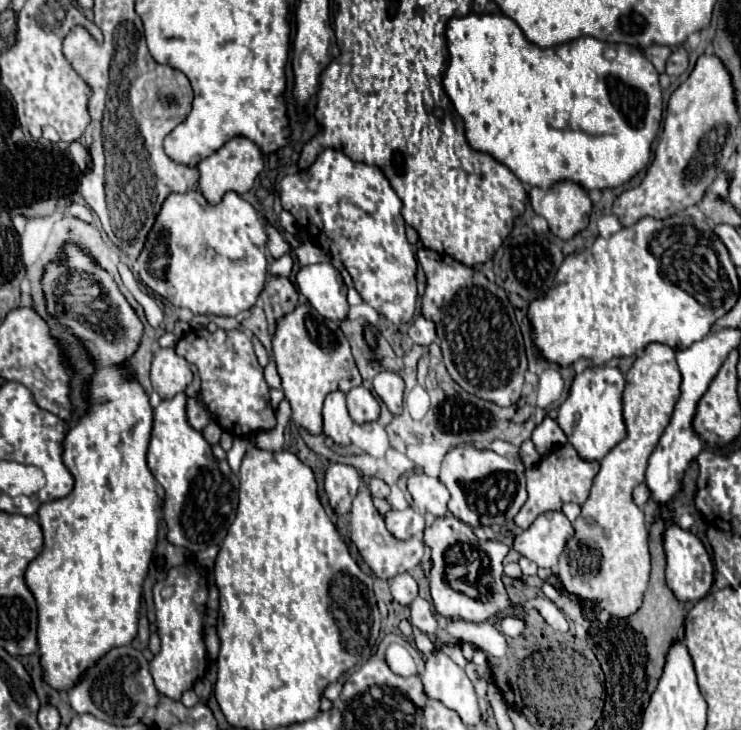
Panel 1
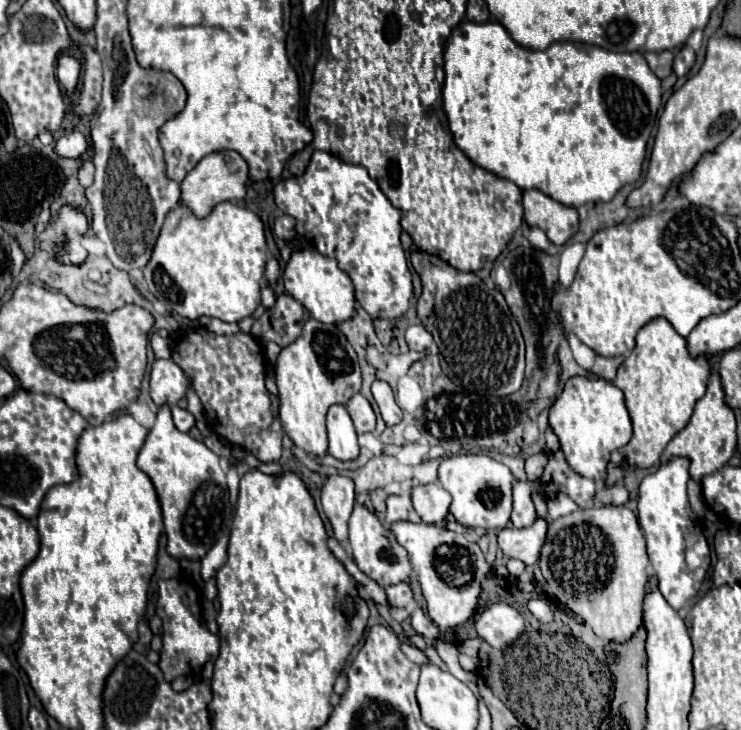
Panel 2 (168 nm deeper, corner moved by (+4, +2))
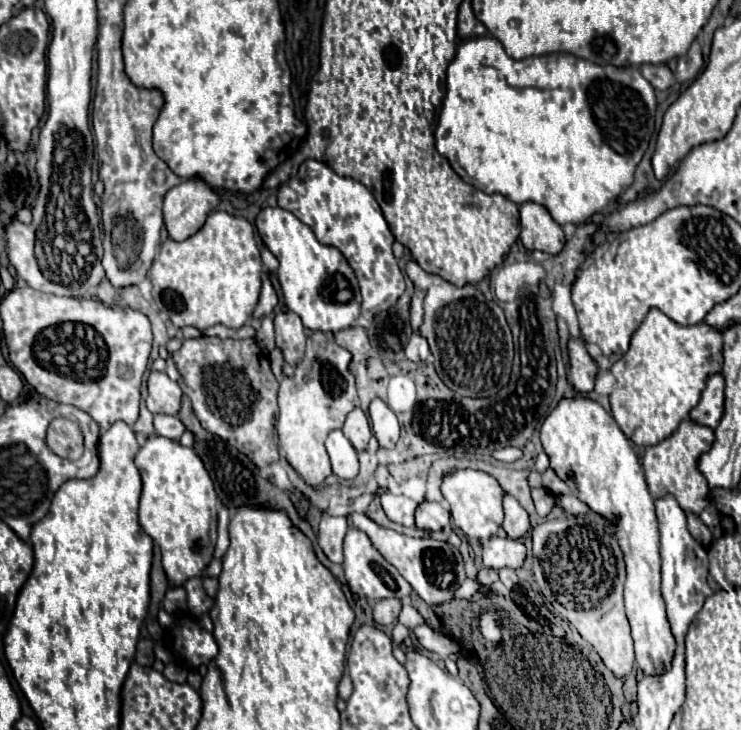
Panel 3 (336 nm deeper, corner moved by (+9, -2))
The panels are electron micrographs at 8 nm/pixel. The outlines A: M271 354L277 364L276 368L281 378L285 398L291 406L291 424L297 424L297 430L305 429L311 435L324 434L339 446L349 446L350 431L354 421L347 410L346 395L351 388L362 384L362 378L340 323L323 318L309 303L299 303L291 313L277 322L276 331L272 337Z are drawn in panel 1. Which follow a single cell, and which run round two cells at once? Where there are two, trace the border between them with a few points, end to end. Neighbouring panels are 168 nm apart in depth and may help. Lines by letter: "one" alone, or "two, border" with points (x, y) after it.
A: two, border (345, 395), (337, 389), (331, 391), (324, 398), (321, 408), (323, 433)

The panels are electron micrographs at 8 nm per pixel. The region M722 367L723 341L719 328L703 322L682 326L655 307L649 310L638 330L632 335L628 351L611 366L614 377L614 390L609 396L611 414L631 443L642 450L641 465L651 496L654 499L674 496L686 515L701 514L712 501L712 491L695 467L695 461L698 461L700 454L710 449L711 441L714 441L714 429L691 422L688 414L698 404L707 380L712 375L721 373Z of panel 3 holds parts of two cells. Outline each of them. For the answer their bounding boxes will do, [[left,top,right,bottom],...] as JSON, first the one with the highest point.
[[610,307,723,448],[641,418,714,515]]

